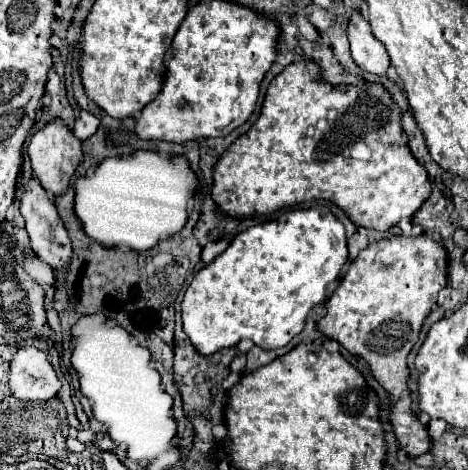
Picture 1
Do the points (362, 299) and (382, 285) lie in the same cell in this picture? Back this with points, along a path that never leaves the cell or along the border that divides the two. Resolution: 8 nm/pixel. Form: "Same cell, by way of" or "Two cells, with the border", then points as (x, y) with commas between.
Same cell, by way of (374, 296)

